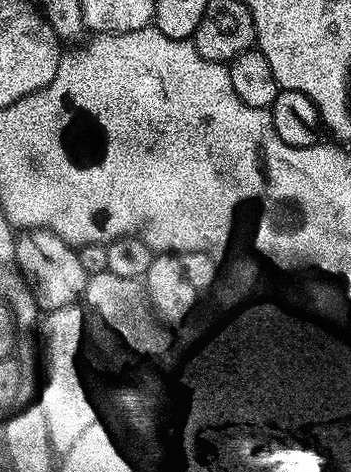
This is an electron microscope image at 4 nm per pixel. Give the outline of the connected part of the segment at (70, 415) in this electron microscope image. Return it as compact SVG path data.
M73 304L49 311L40 326L46 333L46 374L44 370L40 409L44 424L48 424L50 443L58 456L68 453L72 444L76 444L76 440L80 440L80 436L84 436L84 432L88 432L88 428L92 428L92 424L100 418L100 410L90 410L90 402L86 402L86 394L82 394L82 386L78 386L76 355L80 349L79 334L85 330L84 320L88 315L80 307Z

